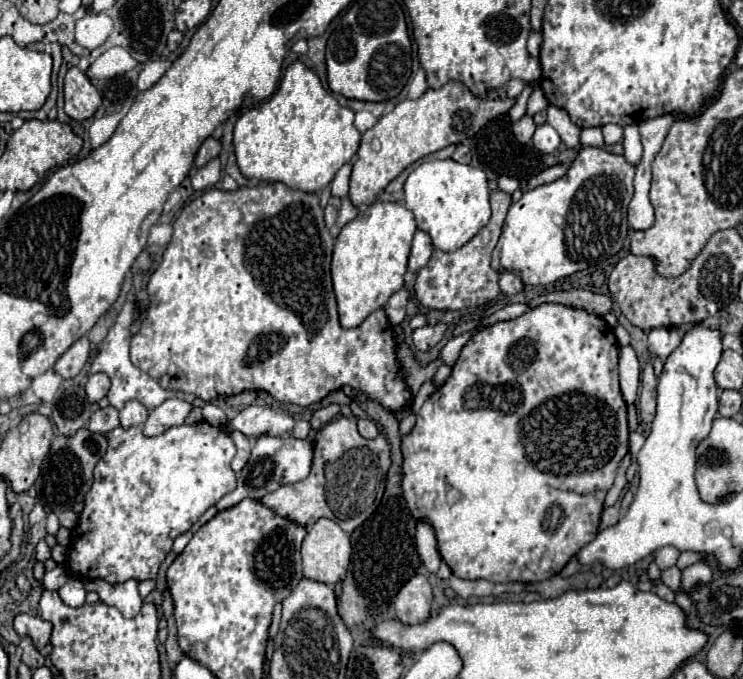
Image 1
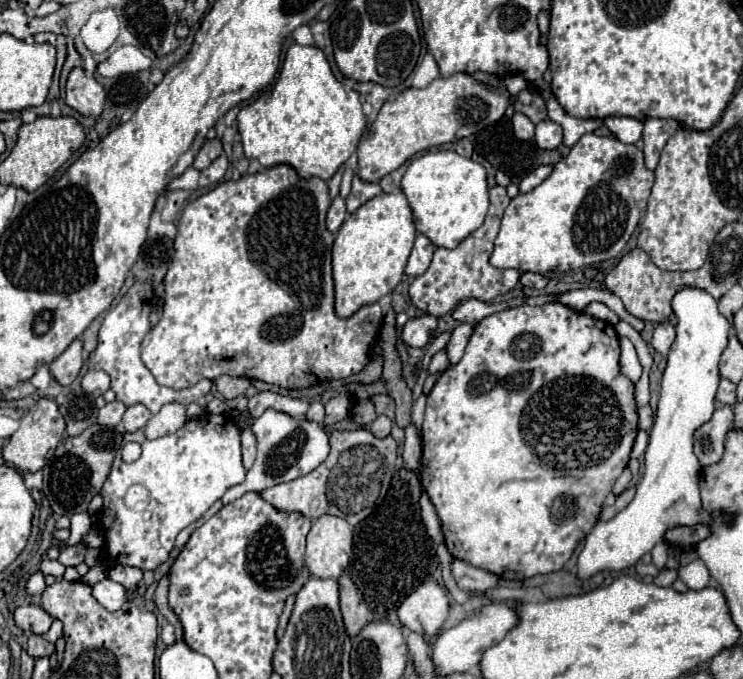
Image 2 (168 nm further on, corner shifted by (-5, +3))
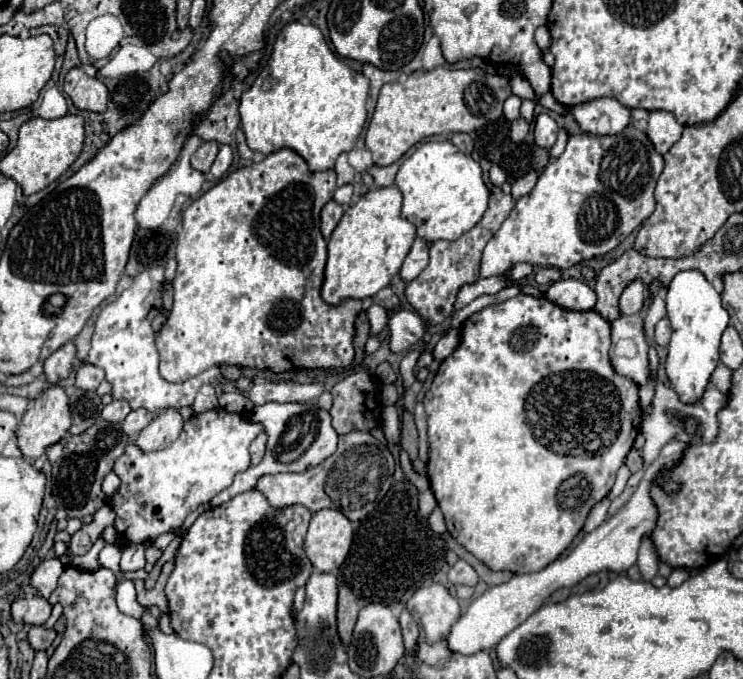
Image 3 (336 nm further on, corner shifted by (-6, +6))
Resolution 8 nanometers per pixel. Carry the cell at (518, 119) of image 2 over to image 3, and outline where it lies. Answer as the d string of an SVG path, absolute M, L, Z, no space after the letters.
M518 118L518 120L514 120L514 122L512 122L510 138L512 138L514 142L522 142L522 140L526 138L528 130L530 130L530 124L528 124L524 118Z

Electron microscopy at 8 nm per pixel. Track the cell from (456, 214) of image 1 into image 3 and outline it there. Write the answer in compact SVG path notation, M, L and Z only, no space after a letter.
M450 140L420 144L414 154L402 162L396 174L396 186L404 194L402 216L416 226L416 234L426 242L458 240L480 222L488 208L488 188L480 164L460 152Z

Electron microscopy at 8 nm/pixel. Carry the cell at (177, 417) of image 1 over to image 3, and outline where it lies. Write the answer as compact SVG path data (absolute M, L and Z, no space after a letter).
M168 408L162 414L158 414L136 438L136 446L140 446L142 450L150 452L150 450L160 450L166 448L174 438L178 438L180 430L182 430L182 416L178 410Z

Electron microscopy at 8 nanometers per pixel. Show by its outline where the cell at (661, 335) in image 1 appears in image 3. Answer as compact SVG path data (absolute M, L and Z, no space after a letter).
M662 318L662 320L656 324L654 342L656 342L658 346L668 346L670 336L672 336L672 326L670 326L670 320L668 320L668 318Z

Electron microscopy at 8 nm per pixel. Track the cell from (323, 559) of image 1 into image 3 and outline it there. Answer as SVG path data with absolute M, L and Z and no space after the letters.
M320 510L312 514L304 552L316 570L334 572L346 560L352 536L352 524L340 510Z

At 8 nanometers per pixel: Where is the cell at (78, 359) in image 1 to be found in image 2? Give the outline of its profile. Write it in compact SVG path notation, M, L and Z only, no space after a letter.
M75 339L51 365L49 371L59 385L69 385L83 367L83 341Z

